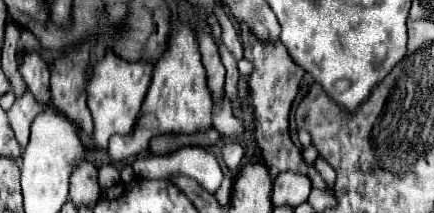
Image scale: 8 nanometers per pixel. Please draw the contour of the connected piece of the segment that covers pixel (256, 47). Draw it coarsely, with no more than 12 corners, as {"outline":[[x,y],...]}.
{"outline":[[241,23],[255,141],[277,171],[331,191],[289,137],[305,75],[283,43],[265,45]]}

